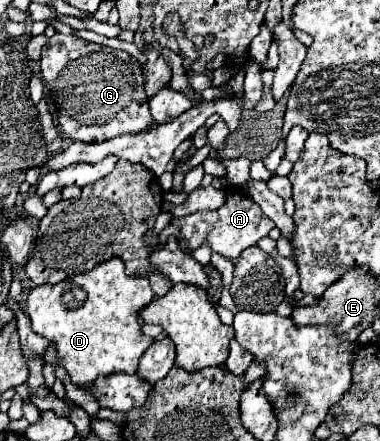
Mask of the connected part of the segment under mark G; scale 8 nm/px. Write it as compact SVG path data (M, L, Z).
M53 34L41 52L41 78L57 112L57 124L69 140L103 142L125 134L143 134L157 124L147 114L143 68L125 50L91 44L77 36Z

